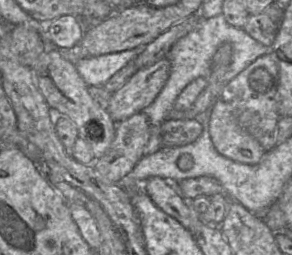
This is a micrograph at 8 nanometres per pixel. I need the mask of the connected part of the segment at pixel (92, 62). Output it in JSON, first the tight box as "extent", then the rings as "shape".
{"extent":[62,47,142,86],"shape":[[[136,47],[127,51],[83,58],[74,53],[62,53],[62,56],[74,64],[88,86],[104,86],[116,72],[134,61],[142,48]]]}

